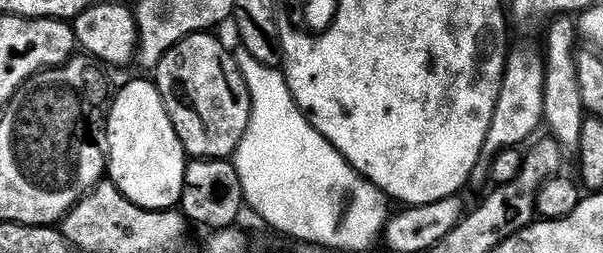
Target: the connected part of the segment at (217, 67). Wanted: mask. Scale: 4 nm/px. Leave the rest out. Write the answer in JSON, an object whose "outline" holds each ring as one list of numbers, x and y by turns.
{"outline":[[210,32,194,33,182,41,177,50,179,56,179,85,165,89,167,110,175,124,183,149,191,159,231,159,239,150,241,139,251,122,251,96,249,87,235,62,235,54,226,49]]}

